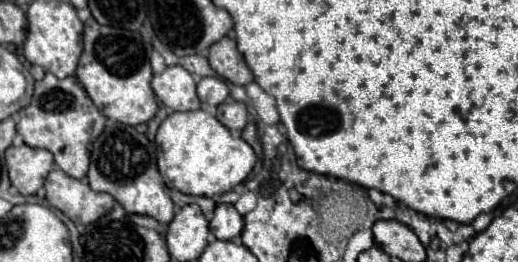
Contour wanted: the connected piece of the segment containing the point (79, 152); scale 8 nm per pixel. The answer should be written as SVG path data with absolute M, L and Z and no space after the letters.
M46 73L42 81L36 81L32 103L24 107L20 113L20 121L16 125L18 133L24 137L28 147L42 147L54 155L56 165L74 179L84 179L90 155L89 145L102 133L106 117L90 101L82 83L76 77L58 79L52 73Z

